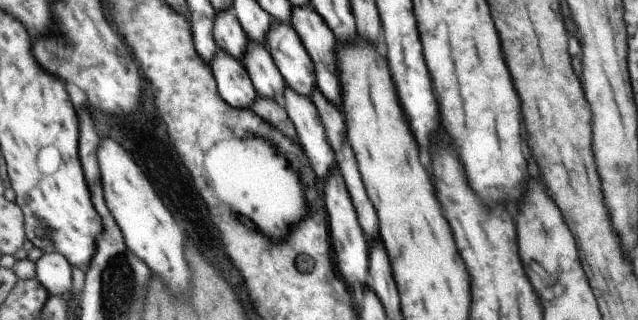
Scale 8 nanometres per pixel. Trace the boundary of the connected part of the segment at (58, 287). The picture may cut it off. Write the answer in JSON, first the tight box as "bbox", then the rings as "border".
{"bbox":[36,251,73,295],"border":[[[57,251],[44,253],[36,261],[36,278],[48,289],[50,295],[63,295],[73,287],[72,263]]]}

